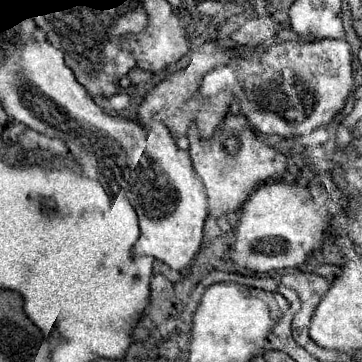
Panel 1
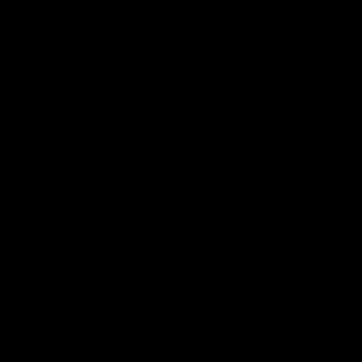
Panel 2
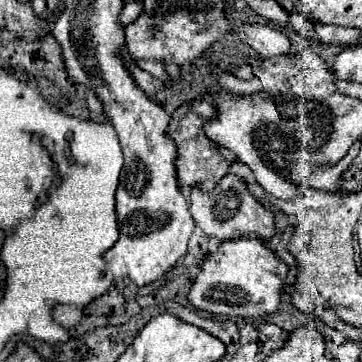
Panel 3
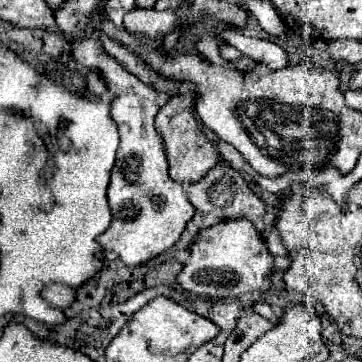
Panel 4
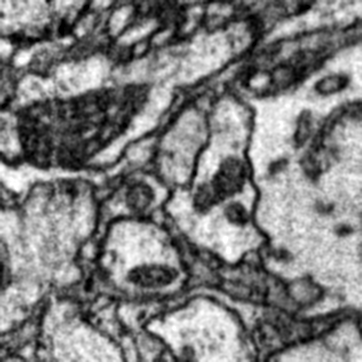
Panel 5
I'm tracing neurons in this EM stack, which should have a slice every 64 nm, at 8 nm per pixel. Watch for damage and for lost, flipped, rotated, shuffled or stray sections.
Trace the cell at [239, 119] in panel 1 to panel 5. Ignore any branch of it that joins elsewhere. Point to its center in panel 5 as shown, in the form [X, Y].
[140, 193]

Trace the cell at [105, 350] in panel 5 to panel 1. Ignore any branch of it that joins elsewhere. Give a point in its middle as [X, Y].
[356, 310]

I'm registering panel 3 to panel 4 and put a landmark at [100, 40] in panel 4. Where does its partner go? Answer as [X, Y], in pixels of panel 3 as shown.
[104, 56]

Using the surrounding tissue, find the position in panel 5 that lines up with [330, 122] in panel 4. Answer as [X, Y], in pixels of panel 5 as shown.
[31, 122]

